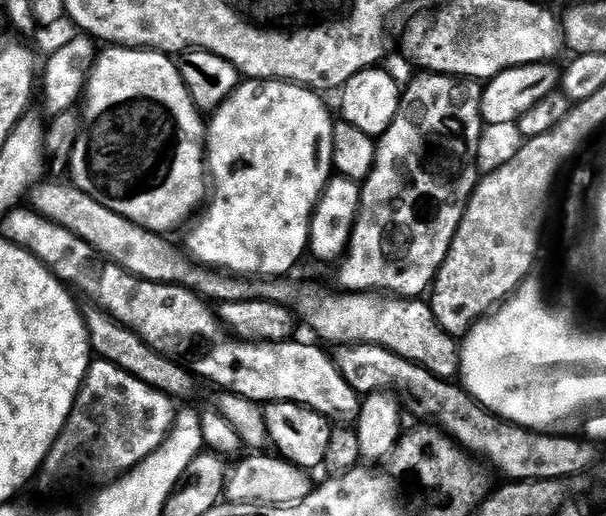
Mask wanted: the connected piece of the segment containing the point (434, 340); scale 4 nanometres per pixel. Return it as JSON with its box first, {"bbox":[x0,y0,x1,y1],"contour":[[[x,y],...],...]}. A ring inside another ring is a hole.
{"bbox":[28,180,461,379],"contour":[[[42,180],[28,194],[28,204],[39,215],[59,223],[61,227],[67,227],[75,235],[79,235],[94,251],[96,251],[106,262],[112,263],[126,269],[135,277],[142,277],[148,281],[158,281],[159,283],[171,283],[172,285],[182,285],[185,289],[204,297],[210,303],[220,303],[223,301],[274,301],[280,305],[286,305],[292,309],[294,314],[313,333],[318,333],[322,337],[320,340],[335,341],[336,346],[342,345],[378,345],[403,359],[412,361],[415,365],[421,365],[427,371],[431,371],[436,377],[442,379],[453,379],[458,376],[461,368],[461,351],[458,338],[451,336],[435,319],[435,315],[429,309],[429,302],[425,299],[410,299],[408,297],[398,297],[396,295],[386,295],[380,291],[341,291],[336,293],[333,289],[324,289],[321,285],[301,285],[297,286],[293,279],[254,279],[246,275],[234,275],[229,271],[210,267],[194,260],[184,248],[172,245],[168,236],[152,233],[150,229],[139,227],[123,215],[111,211],[111,207],[103,207],[91,195],[87,195],[79,186],[72,183],[64,185],[61,181]]]}

